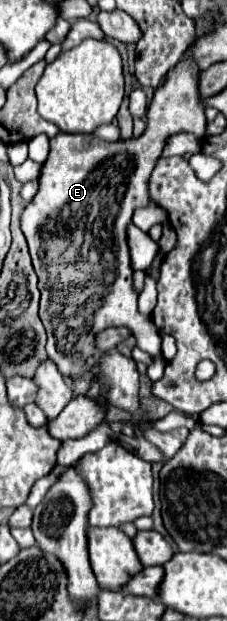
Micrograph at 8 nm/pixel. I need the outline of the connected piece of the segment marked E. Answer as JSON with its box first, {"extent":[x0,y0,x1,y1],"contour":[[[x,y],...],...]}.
{"extent":[20,51,206,383],"contour":[[[186,51],[178,65],[170,69],[164,83],[156,89],[148,111],[146,111],[146,131],[138,139],[126,139],[108,143],[96,135],[68,135],[58,133],[50,139],[50,155],[42,165],[42,173],[38,177],[38,193],[26,205],[20,217],[20,229],[28,241],[30,257],[34,271],[38,275],[40,289],[40,321],[46,327],[48,357],[56,363],[58,371],[72,383],[74,377],[84,373],[84,363],[88,357],[96,357],[94,339],[106,327],[126,325],[140,349],[148,351],[152,357],[160,355],[160,333],[152,323],[152,317],[142,315],[138,311],[138,293],[132,287],[132,261],[130,249],[126,243],[126,229],[132,223],[132,213],[140,207],[148,207],[152,203],[148,183],[156,161],[160,159],[168,137],[178,133],[194,133],[198,139],[206,133],[206,117],[204,105],[198,93],[198,63]]]}

